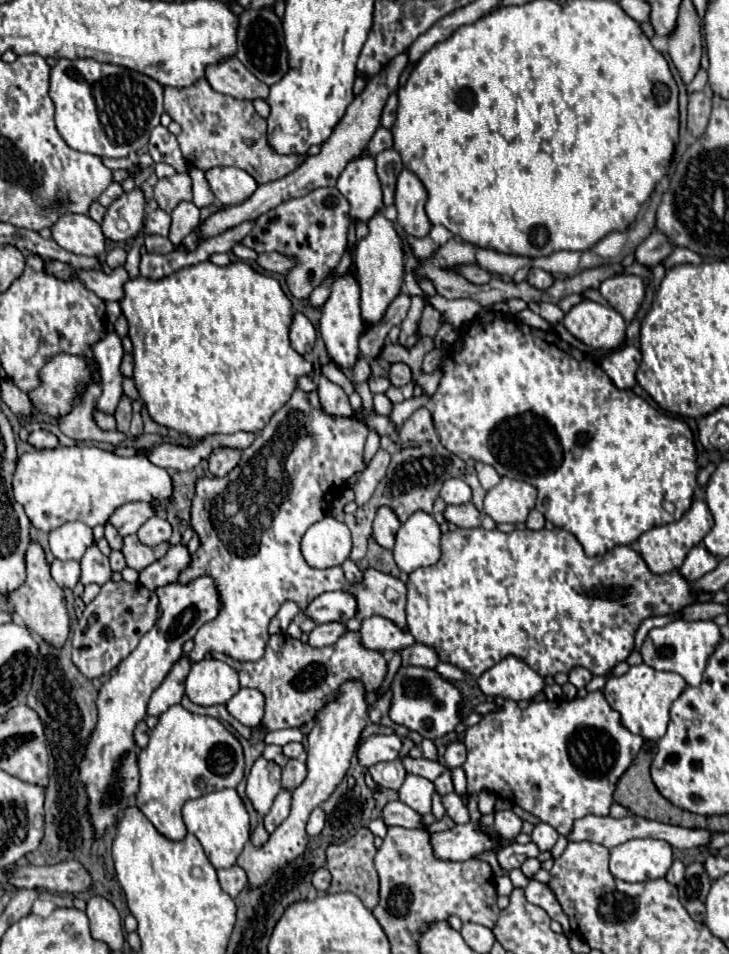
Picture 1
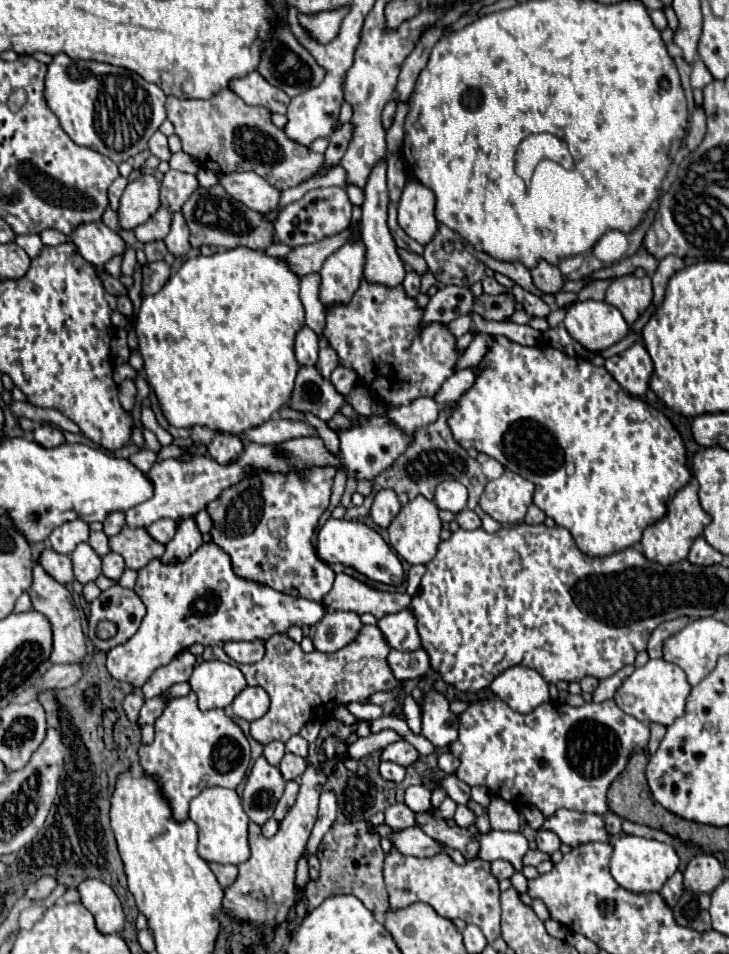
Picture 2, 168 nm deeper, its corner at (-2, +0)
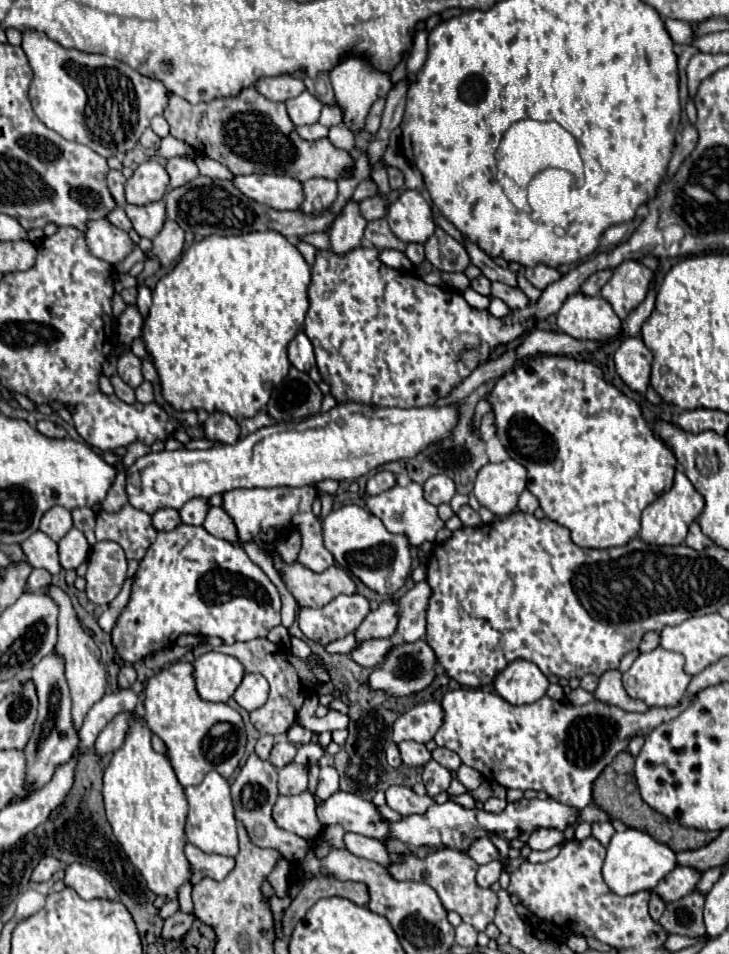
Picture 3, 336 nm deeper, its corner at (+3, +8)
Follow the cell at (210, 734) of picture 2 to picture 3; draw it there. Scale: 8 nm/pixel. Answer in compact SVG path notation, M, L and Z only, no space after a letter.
M174 662L166 666L158 676L148 680L144 694L146 724L166 744L166 756L184 788L200 784L210 770L216 770L224 778L234 774L246 746L242 716L228 704L198 698L190 662Z

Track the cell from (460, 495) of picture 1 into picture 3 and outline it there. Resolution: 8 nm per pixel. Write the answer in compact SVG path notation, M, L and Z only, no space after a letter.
M436 474L428 478L424 484L424 498L434 506L448 504L454 498L454 494L456 494L454 482L444 474Z

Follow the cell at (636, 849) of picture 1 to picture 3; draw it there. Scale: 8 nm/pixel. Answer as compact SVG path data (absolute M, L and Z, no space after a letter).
M618 828L607 846L606 860L602 866L604 882L620 896L628 896L640 890L654 890L658 882L676 868L676 854L666 844L654 840L646 832L640 832L636 828Z

